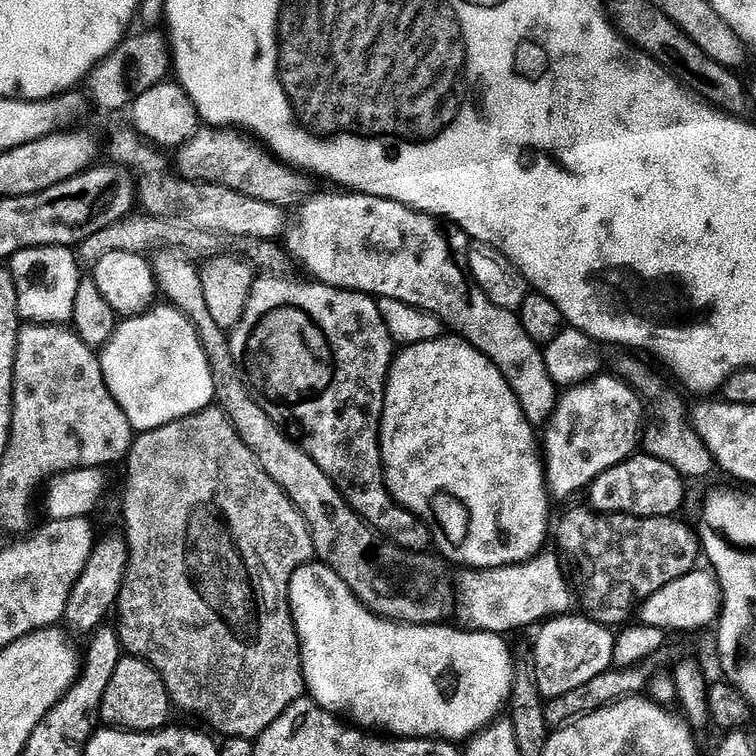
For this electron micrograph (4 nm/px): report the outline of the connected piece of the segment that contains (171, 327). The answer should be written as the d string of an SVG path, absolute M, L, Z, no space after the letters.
M153 306L139 316L121 319L116 326L116 333L99 353L100 365L105 382L118 406L126 414L137 433L149 432L166 426L175 420L192 416L213 403L216 383L212 377L212 367L200 340L200 333L191 320L175 306Z

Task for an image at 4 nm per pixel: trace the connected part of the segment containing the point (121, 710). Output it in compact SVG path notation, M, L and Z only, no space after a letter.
M121 655L118 667L114 669L114 678L110 678L106 694L102 694L100 720L107 727L129 732L158 732L169 727L172 712L174 705L158 670L138 656Z

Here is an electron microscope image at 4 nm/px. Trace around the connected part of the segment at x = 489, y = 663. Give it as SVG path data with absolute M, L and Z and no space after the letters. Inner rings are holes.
M319 562L301 564L297 568L288 583L288 599L293 619L296 621L296 630L300 633L304 681L311 699L322 705L326 711L341 718L347 718L353 725L359 726L361 729L379 730L381 733L391 734L396 738L439 738L449 742L464 742L475 736L481 728L486 728L493 723L505 711L506 705L509 703L517 669L512 668L512 652L508 649L508 644L504 641L507 639L503 635L475 630L459 632L458 629L452 628L456 626L442 624L395 624L392 620L382 620L361 604L354 593L348 589L346 582L342 582L342 578L338 578L338 574L334 574L332 568Z

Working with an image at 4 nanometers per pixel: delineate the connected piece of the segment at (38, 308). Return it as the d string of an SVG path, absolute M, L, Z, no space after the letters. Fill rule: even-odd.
M51 244L45 248L24 248L10 258L12 277L18 286L21 321L33 324L67 325L74 314L74 297L82 279L82 265L72 248Z

